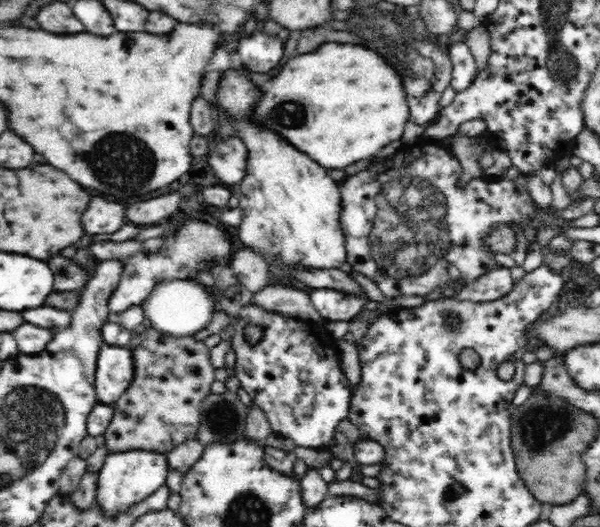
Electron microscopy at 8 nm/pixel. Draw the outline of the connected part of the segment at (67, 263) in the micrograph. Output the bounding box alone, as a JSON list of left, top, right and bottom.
[46,254,90,292]

